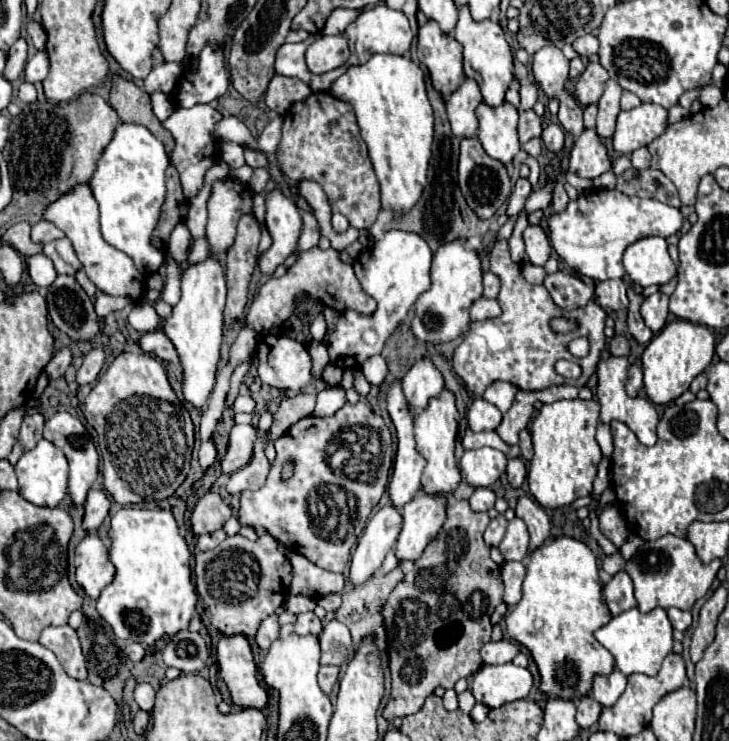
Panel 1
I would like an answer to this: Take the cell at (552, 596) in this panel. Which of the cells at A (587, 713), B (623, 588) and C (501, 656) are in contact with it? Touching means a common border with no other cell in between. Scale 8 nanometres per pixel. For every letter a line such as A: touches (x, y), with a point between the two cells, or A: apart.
A: touches (582, 697)
B: touches (606, 602)
C: touches (512, 640)

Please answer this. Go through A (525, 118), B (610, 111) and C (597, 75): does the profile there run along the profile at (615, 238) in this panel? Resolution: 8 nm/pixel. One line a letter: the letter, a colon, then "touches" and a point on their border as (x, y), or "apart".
A: apart
B: apart
C: apart

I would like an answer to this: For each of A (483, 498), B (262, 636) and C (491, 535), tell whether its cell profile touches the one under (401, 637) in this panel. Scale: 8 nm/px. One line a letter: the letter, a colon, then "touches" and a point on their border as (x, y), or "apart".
A: touches (473, 509)
B: apart
C: touches (483, 535)

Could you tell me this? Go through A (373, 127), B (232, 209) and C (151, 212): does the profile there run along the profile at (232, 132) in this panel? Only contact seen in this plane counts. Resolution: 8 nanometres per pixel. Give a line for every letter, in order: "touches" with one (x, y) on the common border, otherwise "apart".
A: apart
B: apart
C: apart

